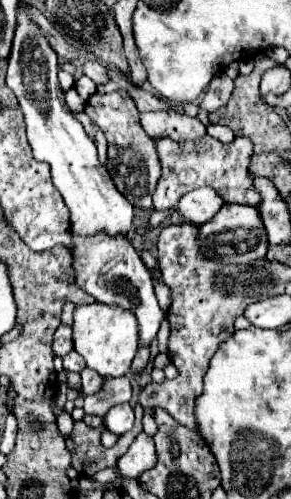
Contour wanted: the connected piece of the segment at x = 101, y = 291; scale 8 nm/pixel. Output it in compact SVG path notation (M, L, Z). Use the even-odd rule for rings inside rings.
M99 234L95 238L73 236L73 240L75 240L73 268L75 268L77 284L87 294L91 294L97 302L119 304L119 306L131 310L139 322L139 346L149 346L159 332L159 326L163 322L165 312L161 312L161 308L157 304L151 274L145 268L139 254L135 252L135 248L131 246L129 238L127 236L109 238L107 234ZM101 270L103 270L103 284L97 284Z

